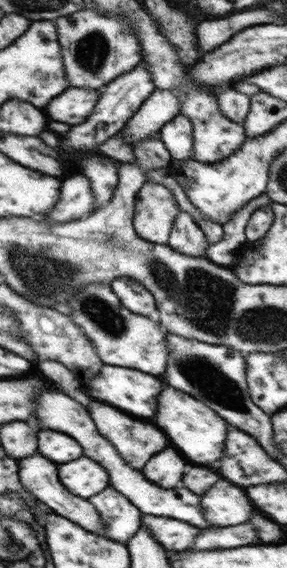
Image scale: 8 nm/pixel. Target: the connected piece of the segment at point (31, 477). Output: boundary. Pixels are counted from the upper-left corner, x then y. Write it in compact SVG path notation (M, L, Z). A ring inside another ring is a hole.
M34 454L34 456L27 456L22 460L17 460L18 463L18 476L22 487L32 493L36 499L46 506L50 507L55 514L78 524L81 528L87 531L96 533L98 535L106 536L104 525L102 525L102 519L100 519L100 513L96 511L94 505L88 502L88 499L80 499L78 496L70 493L58 480L56 476L56 464L46 460L42 454Z

